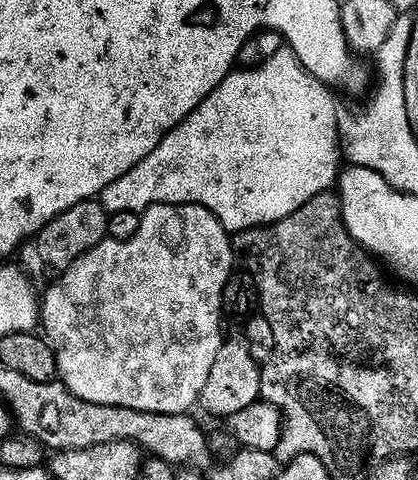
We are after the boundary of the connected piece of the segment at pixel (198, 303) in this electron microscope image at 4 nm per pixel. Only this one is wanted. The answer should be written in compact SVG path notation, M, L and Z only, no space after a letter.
M154 205L142 213L140 231L127 241L104 240L88 255L57 278L40 301L40 325L44 336L54 348L58 360L58 375L61 384L72 391L80 399L97 405L108 407L128 407L132 411L144 411L156 415L189 414L193 405L197 406L202 399L204 383L208 383L208 374L212 372L212 363L216 363L216 355L224 340L222 333L222 296L230 274L236 269L236 254L231 234L219 223L218 218L202 205Z

